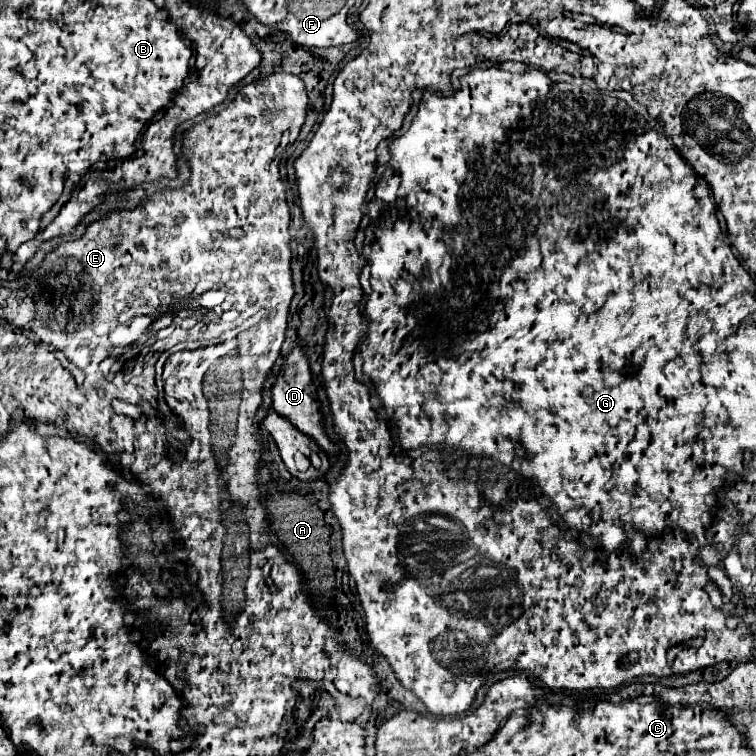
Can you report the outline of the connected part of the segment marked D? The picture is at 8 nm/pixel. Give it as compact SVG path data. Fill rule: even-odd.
M297 345L291 349L291 353L287 355L285 363L281 365L279 375L275 377L275 383L271 387L271 397L273 397L273 409L277 413L281 413L283 417L287 417L301 433L305 435L313 435L315 441L319 441L319 445L329 453L335 455L337 449L333 447L333 443L327 439L327 435L321 429L321 415L319 415L319 403L317 403L317 393L315 393L315 385L311 381L311 369L309 369L309 361L305 355L303 345Z

